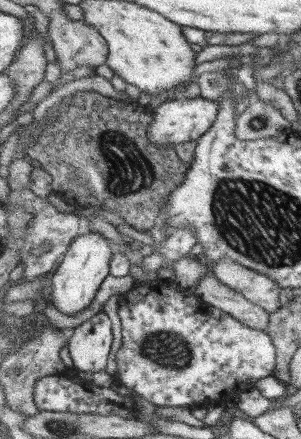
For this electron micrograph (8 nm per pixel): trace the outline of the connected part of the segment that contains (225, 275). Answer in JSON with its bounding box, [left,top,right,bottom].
[211,258,280,313]

